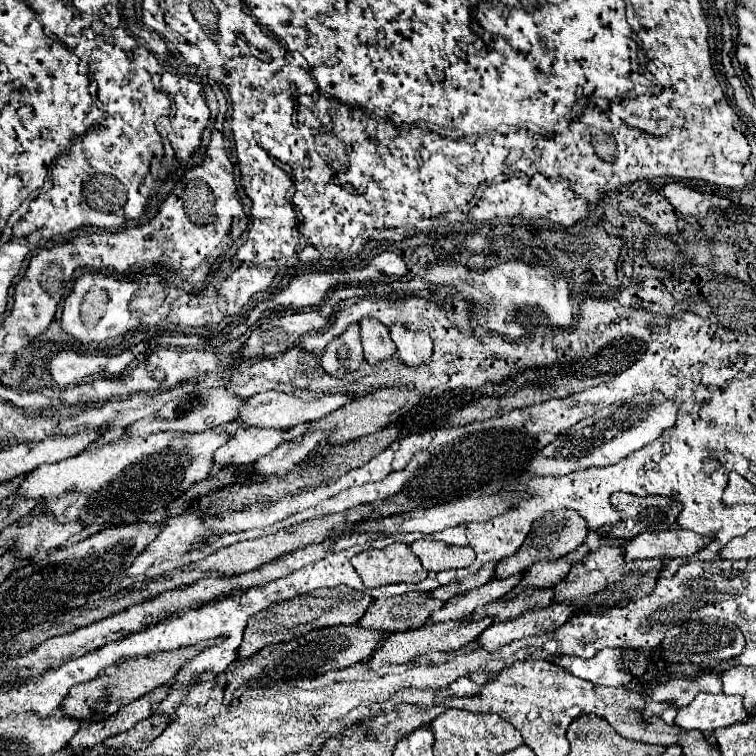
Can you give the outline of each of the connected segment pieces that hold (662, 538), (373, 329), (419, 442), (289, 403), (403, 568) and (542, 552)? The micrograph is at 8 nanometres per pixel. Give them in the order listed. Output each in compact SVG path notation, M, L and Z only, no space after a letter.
M666 530L666 532L646 532L634 536L624 546L624 560L650 560L650 558L678 558L692 556L702 548L706 540L702 536L694 536L694 532L682 530Z
M374 318L362 320L360 322L360 336L362 336L364 358L370 366L380 366L380 362L394 356L396 346L390 340L388 328L382 322L378 322Z
M424 432L424 434L410 434L410 436L404 436L398 444L398 450L394 454L394 462L392 462L392 470L404 470L406 464L410 462L410 458L420 452L420 450L426 450L430 440L432 440L434 432Z
M264 392L264 394L256 394L252 398L248 398L244 402L244 406L240 408L240 414L236 418L238 424L246 424L248 428L278 428L278 430L288 430L294 428L296 424L306 424L310 420L316 420L340 406L344 406L348 402L348 398L354 398L358 394L336 394L336 396L328 396L328 398L320 398L320 400L300 400L300 398L288 398L286 394L280 392Z
M402 542L364 550L352 556L352 566L362 576L366 588L378 588L390 582L422 582L428 576L418 556Z
M556 510L548 516L542 516L540 520L536 520L532 524L532 530L530 534L526 536L526 542L520 546L520 550L514 554L514 556L508 556L508 558L502 558L498 564L496 564L496 572L494 572L494 578L508 578L512 574L518 574L518 572L524 572L530 568L530 564L534 562L540 562L540 560L558 560L560 556L576 550L584 538L588 534L588 528L586 528L586 522L582 518L578 518L576 512L570 512L570 510Z

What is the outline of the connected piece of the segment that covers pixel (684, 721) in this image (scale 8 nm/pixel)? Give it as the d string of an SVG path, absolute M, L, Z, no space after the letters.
M698 694L682 712L676 716L676 724L686 730L712 732L716 728L732 726L736 722L746 722L748 714L744 712L740 696L726 694Z

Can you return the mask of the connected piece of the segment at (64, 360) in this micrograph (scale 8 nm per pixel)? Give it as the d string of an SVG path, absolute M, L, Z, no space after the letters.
M58 352L48 360L50 372L60 390L64 390L66 386L76 386L88 376L104 372L104 364L106 358L80 356L76 352Z

